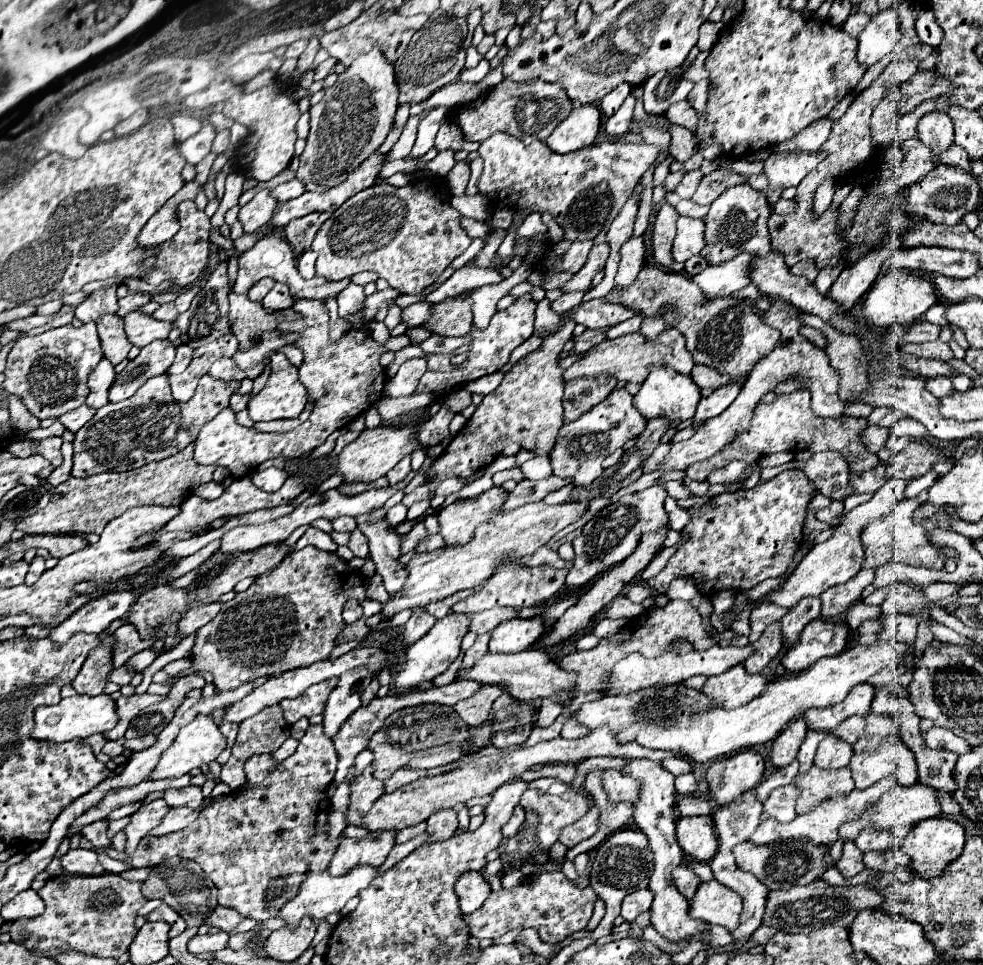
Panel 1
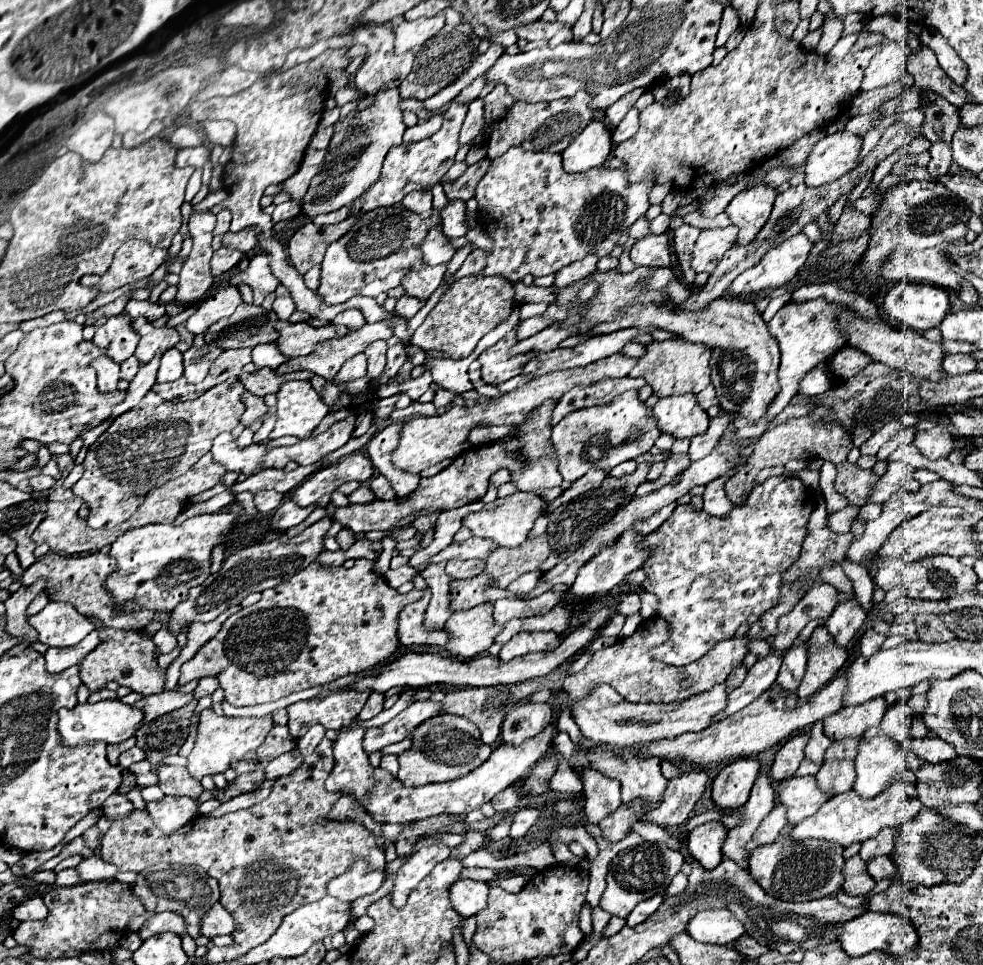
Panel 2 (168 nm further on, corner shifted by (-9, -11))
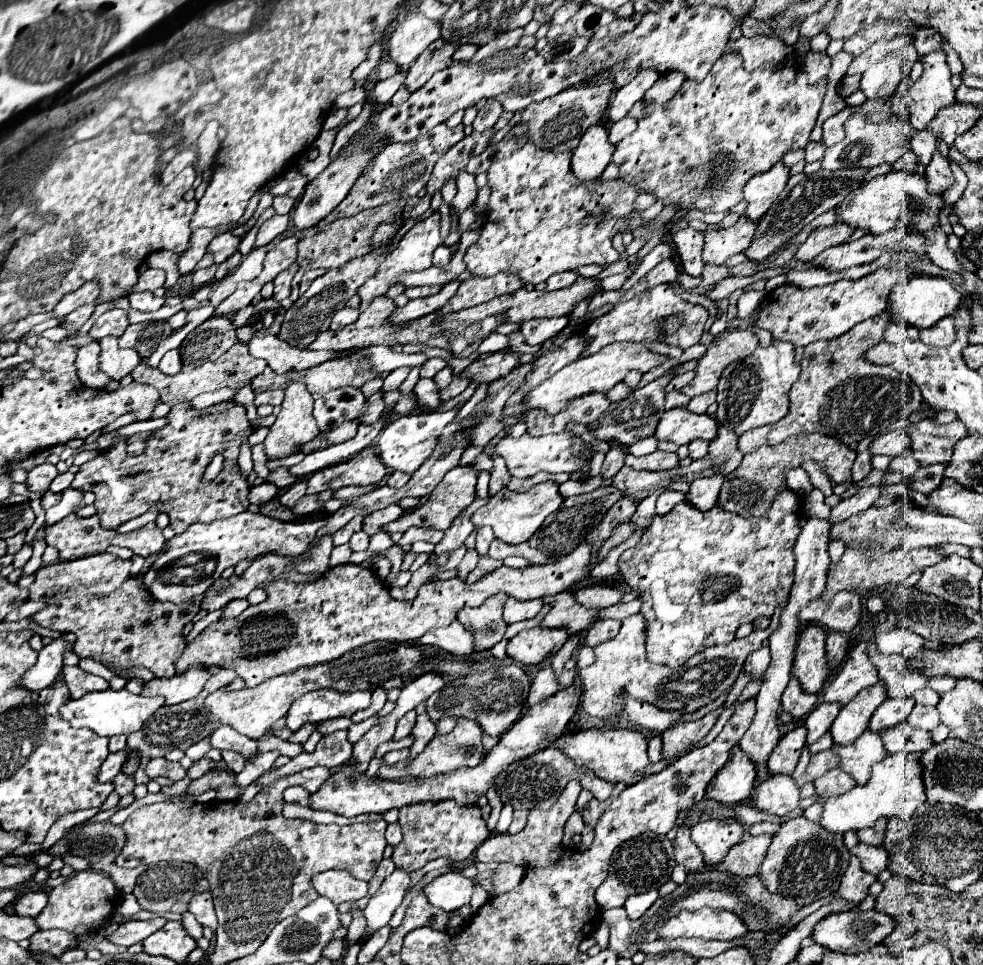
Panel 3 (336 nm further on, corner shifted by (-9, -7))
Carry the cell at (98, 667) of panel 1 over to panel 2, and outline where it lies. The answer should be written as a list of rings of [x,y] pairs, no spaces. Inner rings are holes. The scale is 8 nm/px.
[[[95,621],[95,629],[101,631],[101,643],[85,657],[81,659],[81,681],[87,685],[87,689],[99,691],[105,687],[107,681],[117,681],[119,685],[125,685],[133,691],[143,691],[145,695],[161,693],[165,691],[165,679],[167,671],[157,665],[157,655],[155,655],[155,645],[145,631],[129,631],[129,629],[109,629],[101,621]],[[145,675],[145,677],[141,677]]]

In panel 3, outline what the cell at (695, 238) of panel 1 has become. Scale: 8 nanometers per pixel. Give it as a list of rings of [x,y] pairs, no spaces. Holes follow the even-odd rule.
[[[745,217],[723,231],[707,231],[705,233],[705,247],[703,247],[703,263],[707,265],[723,265],[727,257],[741,253],[749,247],[753,239],[757,223],[749,223]]]

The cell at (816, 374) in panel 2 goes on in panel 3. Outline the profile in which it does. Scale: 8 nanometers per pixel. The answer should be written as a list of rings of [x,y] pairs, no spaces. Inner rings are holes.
[[[717,473],[717,475],[713,475],[713,477],[695,479],[695,481],[691,483],[687,501],[689,501],[691,505],[695,505],[697,509],[701,509],[701,511],[709,511],[709,509],[717,507],[717,505],[719,505],[719,491],[721,491],[723,479],[725,479],[723,473]]]

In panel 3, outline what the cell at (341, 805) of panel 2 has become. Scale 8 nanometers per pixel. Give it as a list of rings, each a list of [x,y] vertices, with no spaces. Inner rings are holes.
[[[299,786],[289,787],[283,793],[283,799],[286,803],[308,806],[309,798],[310,794]]]

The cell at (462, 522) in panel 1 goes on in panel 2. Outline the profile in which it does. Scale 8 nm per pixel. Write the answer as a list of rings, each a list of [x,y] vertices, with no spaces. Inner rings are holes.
[[[513,493],[505,499],[495,499],[489,505],[497,505],[497,507],[495,509],[481,509],[477,513],[467,515],[463,519],[463,525],[469,527],[475,537],[491,539],[499,547],[519,547],[527,539],[535,521],[541,517],[541,511],[545,511],[545,507],[549,507],[549,501],[545,501],[537,493]]]

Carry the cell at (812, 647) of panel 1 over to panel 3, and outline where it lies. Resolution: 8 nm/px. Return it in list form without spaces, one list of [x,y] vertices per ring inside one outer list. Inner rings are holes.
[[[807,625],[799,635],[791,673],[797,675],[805,693],[819,693],[829,679],[831,669],[825,651],[825,637],[827,633],[819,625]]]

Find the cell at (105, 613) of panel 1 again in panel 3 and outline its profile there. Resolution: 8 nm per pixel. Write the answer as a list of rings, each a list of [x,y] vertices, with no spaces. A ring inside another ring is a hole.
[[[63,637],[53,639],[49,645],[45,645],[39,651],[37,663],[29,669],[29,673],[25,673],[23,687],[31,691],[41,691],[49,687],[57,679],[57,675],[63,671],[63,655],[65,651],[71,649],[71,645],[73,643],[65,641]]]

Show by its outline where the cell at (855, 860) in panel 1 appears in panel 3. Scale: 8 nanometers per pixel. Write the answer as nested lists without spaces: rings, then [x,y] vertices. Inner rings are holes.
[[[851,857],[849,867],[843,873],[843,879],[841,879],[841,885],[839,885],[837,893],[839,893],[839,897],[843,897],[847,901],[859,903],[859,901],[863,901],[867,897],[867,889],[875,881],[877,881],[877,877],[863,871],[861,861],[857,857]]]

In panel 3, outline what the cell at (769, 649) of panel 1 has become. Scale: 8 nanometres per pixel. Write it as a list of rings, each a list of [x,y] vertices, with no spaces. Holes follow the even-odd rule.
[[[725,705],[717,707],[715,711],[707,713],[705,717],[697,719],[697,721],[687,721],[687,723],[679,723],[677,727],[665,731],[663,735],[663,759],[665,761],[675,761],[677,755],[685,749],[689,749],[691,745],[695,745],[699,739],[703,739],[711,727],[717,723],[719,715],[723,713]]]

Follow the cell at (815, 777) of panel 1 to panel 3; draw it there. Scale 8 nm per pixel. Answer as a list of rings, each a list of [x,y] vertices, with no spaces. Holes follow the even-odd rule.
[[[769,775],[755,787],[755,805],[761,811],[783,817],[799,807],[801,787],[791,775]]]

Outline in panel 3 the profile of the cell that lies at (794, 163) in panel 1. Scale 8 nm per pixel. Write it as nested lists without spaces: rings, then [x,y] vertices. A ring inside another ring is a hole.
[[[853,115],[845,121],[845,139],[839,141],[837,145],[825,149],[825,155],[821,159],[821,169],[827,171],[837,171],[837,169],[853,169],[857,167],[875,167],[881,163],[895,163],[901,153],[903,153],[903,135],[909,135],[909,129],[905,127],[905,123],[895,117],[887,123],[871,123],[867,121],[865,115]],[[857,159],[857,163],[855,163]]]

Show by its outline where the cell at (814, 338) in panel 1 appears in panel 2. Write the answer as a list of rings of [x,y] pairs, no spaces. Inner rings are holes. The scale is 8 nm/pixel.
[[[845,347],[845,349],[837,351],[837,353],[831,357],[829,367],[831,367],[837,375],[849,379],[849,377],[857,375],[863,367],[867,367],[871,361],[873,361],[873,359],[869,359],[863,351],[857,351],[857,349],[853,349],[853,347]]]

